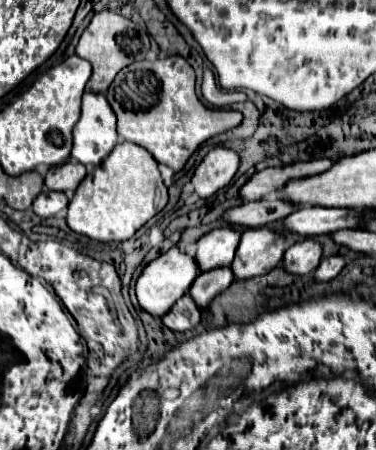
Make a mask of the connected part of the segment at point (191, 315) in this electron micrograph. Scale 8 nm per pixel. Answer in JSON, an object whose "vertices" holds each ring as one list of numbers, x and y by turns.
{"vertices":[[185,293,163,317,161,321,173,329,173,331,191,331,193,327,199,325,199,319,201,319,201,313,199,313,199,307,195,305,195,301,191,299,189,293]]}

